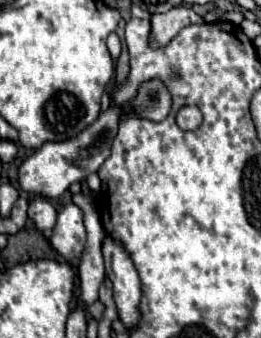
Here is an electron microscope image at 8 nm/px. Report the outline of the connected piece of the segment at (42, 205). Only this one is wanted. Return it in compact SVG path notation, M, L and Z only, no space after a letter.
M34 197L34 199L30 201L30 207L28 207L28 217L34 221L34 225L36 225L40 231L48 233L48 231L52 231L54 225L56 225L58 211L54 209L54 205L52 205L48 199L44 199L44 197Z

